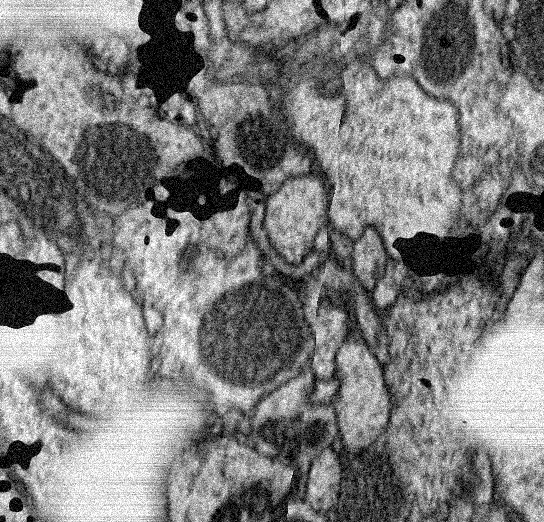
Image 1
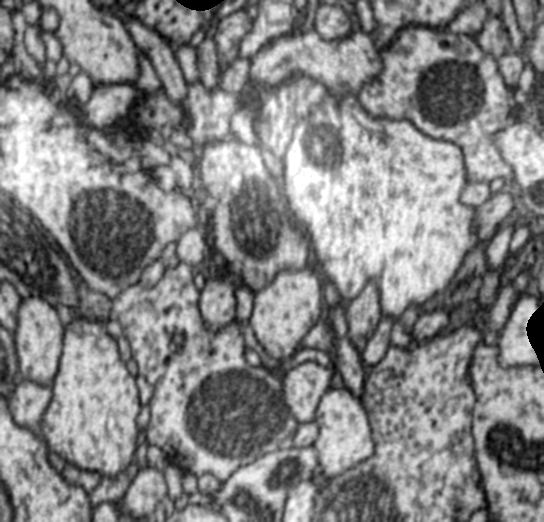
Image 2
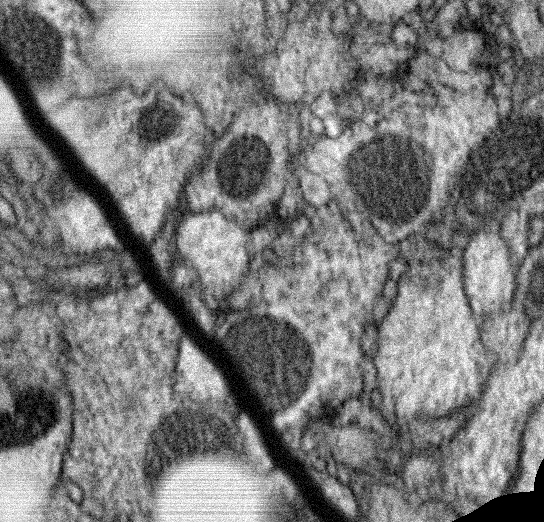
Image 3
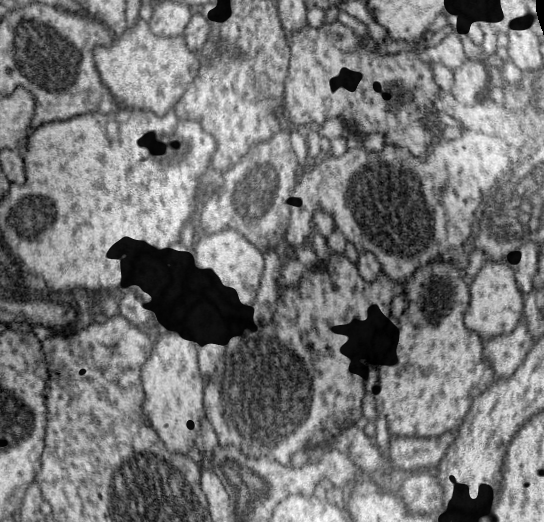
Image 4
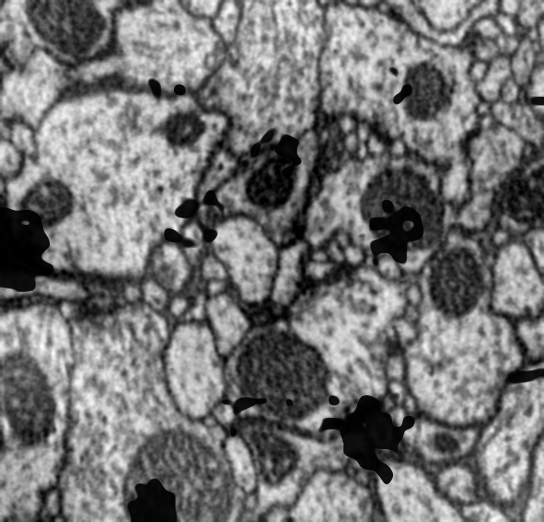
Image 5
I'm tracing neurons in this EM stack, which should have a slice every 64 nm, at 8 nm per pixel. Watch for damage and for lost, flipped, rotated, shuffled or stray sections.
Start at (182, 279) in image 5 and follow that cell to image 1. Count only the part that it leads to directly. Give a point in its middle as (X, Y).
(368, 258)

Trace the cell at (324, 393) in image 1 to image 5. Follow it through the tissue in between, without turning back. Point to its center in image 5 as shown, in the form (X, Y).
(225, 415)

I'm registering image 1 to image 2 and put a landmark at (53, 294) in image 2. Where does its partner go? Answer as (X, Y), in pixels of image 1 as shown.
(54, 224)

